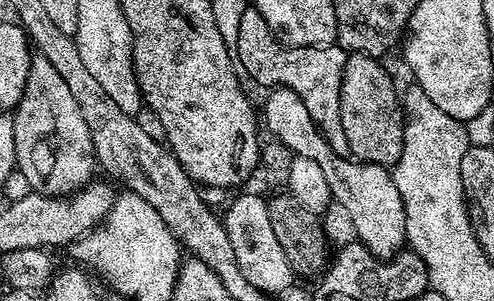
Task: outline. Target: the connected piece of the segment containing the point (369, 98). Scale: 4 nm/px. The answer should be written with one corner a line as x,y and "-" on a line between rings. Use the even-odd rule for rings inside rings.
348,55
343,67
341,78
341,94
339,95
339,114
337,123
343,127
343,140
356,161
365,164
379,164
383,168
390,169
401,158
403,149
403,126
405,117
401,103
400,89
395,89
391,76
382,68
380,61
374,56

